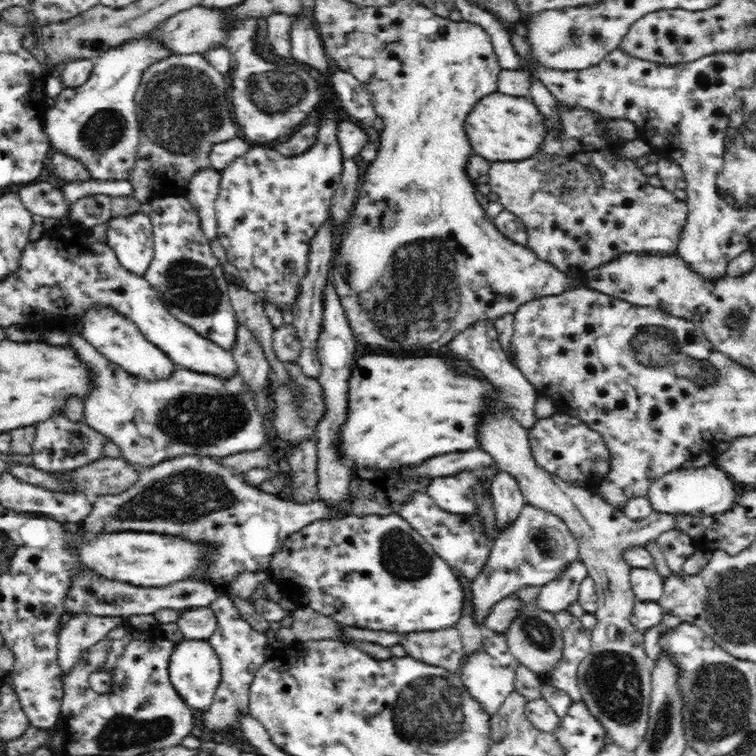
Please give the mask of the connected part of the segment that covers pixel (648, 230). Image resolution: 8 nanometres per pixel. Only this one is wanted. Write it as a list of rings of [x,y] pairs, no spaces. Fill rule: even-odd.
[[[555,98],[553,109],[555,109],[555,117],[543,115],[541,119],[543,133],[541,134],[541,145],[538,147],[538,150],[535,150],[528,158],[523,158],[519,161],[490,163],[485,177],[490,190],[498,194],[503,210],[512,212],[525,226],[528,235],[528,247],[538,255],[538,258],[551,262],[560,267],[560,270],[572,271],[572,273],[585,273],[590,270],[599,269],[600,266],[610,264],[610,262],[615,261],[616,258],[622,257],[624,254],[649,254],[650,256],[658,256],[660,258],[675,256],[682,227],[687,221],[687,202],[676,197],[671,190],[660,186],[652,186],[650,178],[642,172],[642,166],[638,164],[637,158],[628,158],[624,154],[624,144],[631,138],[622,138],[620,135],[614,134],[612,125],[614,125],[616,119],[606,117],[600,111],[585,107],[580,105],[580,103],[568,105],[568,103],[560,101],[559,98]]]

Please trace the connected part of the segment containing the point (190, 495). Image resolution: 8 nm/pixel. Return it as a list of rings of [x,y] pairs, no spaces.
[[[183,456],[164,460],[144,470],[140,480],[134,486],[116,493],[102,493],[89,497],[90,510],[81,518],[75,527],[78,539],[81,542],[92,542],[94,538],[108,534],[127,533],[132,531],[156,531],[157,533],[180,533],[190,538],[204,537],[208,541],[219,543],[219,552],[216,554],[213,578],[208,583],[220,587],[236,578],[238,572],[244,570],[267,570],[271,554],[280,547],[283,540],[303,526],[316,519],[340,517],[340,514],[352,513],[356,495],[348,492],[342,502],[330,501],[324,497],[317,497],[308,501],[292,503],[282,502],[267,494],[262,494],[257,487],[244,483],[241,474],[236,475],[232,469],[222,468],[211,457]]]

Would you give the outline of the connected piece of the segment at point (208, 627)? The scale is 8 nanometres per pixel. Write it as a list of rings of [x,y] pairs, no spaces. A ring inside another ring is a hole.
[[[210,607],[185,609],[177,616],[176,624],[185,640],[206,641],[215,631],[216,619]]]

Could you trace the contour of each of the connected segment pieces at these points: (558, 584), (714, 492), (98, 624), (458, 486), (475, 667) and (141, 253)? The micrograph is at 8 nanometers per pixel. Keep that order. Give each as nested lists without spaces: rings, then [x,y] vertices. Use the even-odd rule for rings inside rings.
[[[576,559],[555,581],[541,587],[539,605],[542,609],[556,612],[578,601],[580,584],[589,578],[589,571],[582,559]]]
[[[712,463],[708,466],[693,466],[668,471],[659,476],[647,492],[655,512],[693,517],[725,514],[738,506],[740,494],[734,482],[722,468]]]
[[[72,615],[57,638],[57,665],[61,678],[68,678],[74,666],[83,658],[87,648],[100,642],[109,630],[124,624],[122,617],[98,617],[94,615]]]
[[[472,471],[460,472],[460,474],[434,478],[425,486],[425,493],[429,494],[434,502],[446,512],[450,514],[467,514],[473,512],[473,502],[469,496],[469,487],[475,482],[475,477],[472,477]]]
[[[502,634],[488,635],[486,646],[466,660],[461,666],[460,677],[469,697],[477,704],[479,711],[488,718],[496,714],[510,691],[514,688],[517,658],[509,651]]]
[[[138,212],[109,220],[107,241],[124,268],[144,274],[153,257],[154,225],[149,214]]]

